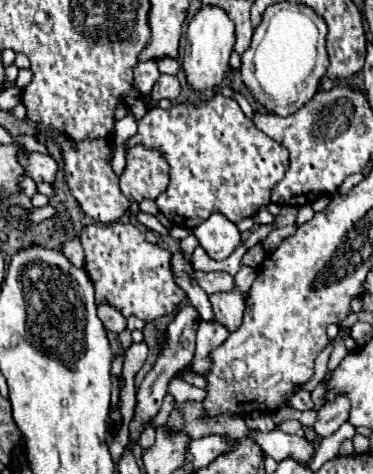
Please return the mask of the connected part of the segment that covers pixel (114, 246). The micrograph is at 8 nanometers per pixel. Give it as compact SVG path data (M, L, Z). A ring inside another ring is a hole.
M114 222L114 224L90 224L84 226L78 234L82 248L84 248L84 258L86 258L86 272L96 288L96 304L108 304L116 308L124 318L136 316L144 322L152 322L156 318L174 314L174 310L186 300L186 292L174 284L174 270L170 268L170 252L160 248L158 244L150 244L144 240L142 232L130 224L130 222Z

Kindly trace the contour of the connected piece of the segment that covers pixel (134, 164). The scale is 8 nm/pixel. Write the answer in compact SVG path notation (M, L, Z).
M134 144L132 148L126 148L126 168L120 176L120 190L122 194L132 202L142 202L146 198L156 200L170 182L170 166L166 164L166 158L156 148L146 148L144 144Z

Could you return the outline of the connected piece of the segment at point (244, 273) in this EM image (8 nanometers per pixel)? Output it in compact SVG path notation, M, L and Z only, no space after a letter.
M242 266L234 278L234 282L236 282L234 290L210 296L216 320L220 324L224 324L230 332L234 332L234 328L238 328L238 324L242 324L246 298L248 298L254 278L256 278L256 270L250 266Z

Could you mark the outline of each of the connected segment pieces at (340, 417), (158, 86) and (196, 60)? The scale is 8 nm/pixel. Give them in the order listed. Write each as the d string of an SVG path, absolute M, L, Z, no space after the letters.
M338 396L334 402L324 404L318 410L316 422L314 422L314 432L320 438L328 438L332 436L346 420L348 420L348 412L350 412L350 402L346 396Z
M162 74L158 78L158 82L154 84L154 90L152 90L152 98L154 100L166 98L166 100L174 102L178 98L178 94L180 94L180 82L178 82L178 78L176 76L166 76L166 74Z
M204 4L190 20L186 38L188 38L188 48L190 48L188 50L190 54L184 56L184 72L186 72L188 84L194 90L206 90L206 88L218 86L228 70L228 60L234 50L234 40L236 40L234 22L226 16L226 12L222 12L222 8Z

